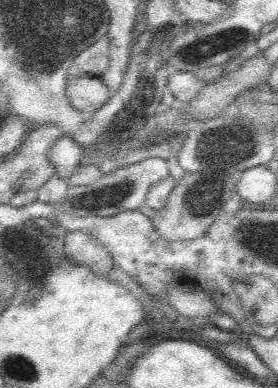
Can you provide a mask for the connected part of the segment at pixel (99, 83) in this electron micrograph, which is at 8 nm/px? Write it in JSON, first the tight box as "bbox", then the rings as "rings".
{"bbox":[67,76,109,116],"rings":[[[79,76],[67,86],[67,100],[71,102],[71,108],[87,116],[97,112],[109,98],[109,88],[103,84],[103,78]]]}

